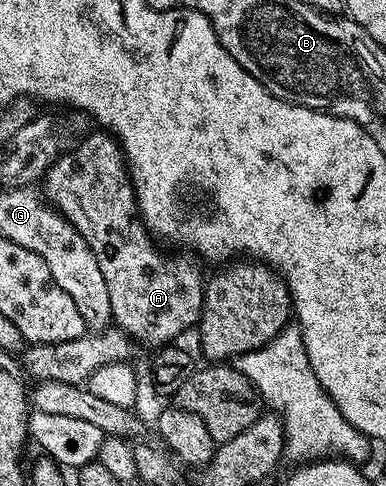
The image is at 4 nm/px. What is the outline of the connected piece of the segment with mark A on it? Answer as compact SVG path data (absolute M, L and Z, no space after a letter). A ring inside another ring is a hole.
M90 132L76 148L59 156L43 179L43 197L77 229L79 236L83 236L83 240L87 240L94 250L95 260L99 260L99 272L103 272L103 280L107 280L107 292L111 295L113 322L134 343L141 345L142 342L145 346L160 348L180 339L177 337L184 330L192 331L201 321L206 283L206 279L201 278L202 263L185 252L174 253L177 255L165 262L161 255L162 247L141 221L133 181L129 179L129 167L125 165L125 154L121 151L121 143L112 134Z

